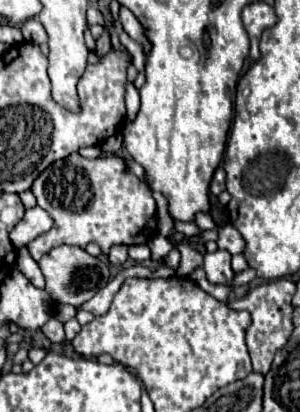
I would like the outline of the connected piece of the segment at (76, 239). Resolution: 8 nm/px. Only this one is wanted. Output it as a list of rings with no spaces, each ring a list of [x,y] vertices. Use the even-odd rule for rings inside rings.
[[[75,152],[43,170],[33,182],[31,192],[35,194],[37,204],[55,220],[55,226],[49,232],[27,244],[37,262],[59,244],[85,248],[89,242],[95,242],[103,254],[107,254],[113,244],[145,244],[157,234],[155,200],[151,190],[143,180],[125,172],[119,156],[99,156],[89,160]],[[145,226],[147,236],[141,236]]]

